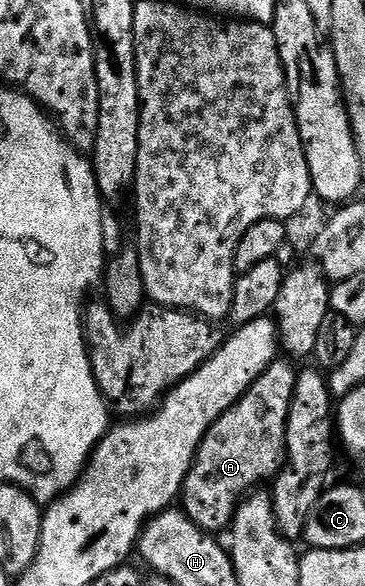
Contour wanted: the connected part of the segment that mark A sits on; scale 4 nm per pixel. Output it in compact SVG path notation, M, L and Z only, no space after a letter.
M276 359L270 367L249 388L247 393L229 411L225 411L212 423L211 430L203 437L195 453L195 462L183 481L181 508L197 527L207 533L219 535L235 518L240 501L252 492L262 481L270 482L283 468L287 455L287 420L289 407L295 390L296 366L287 359Z

